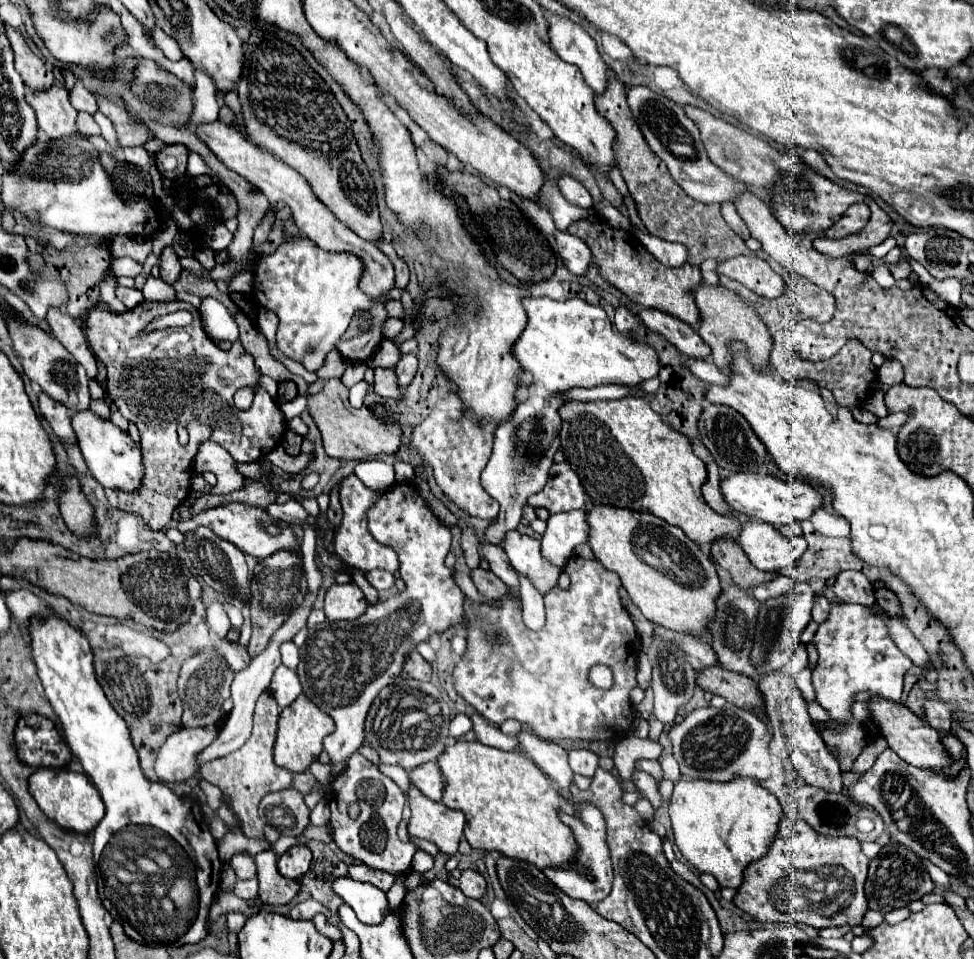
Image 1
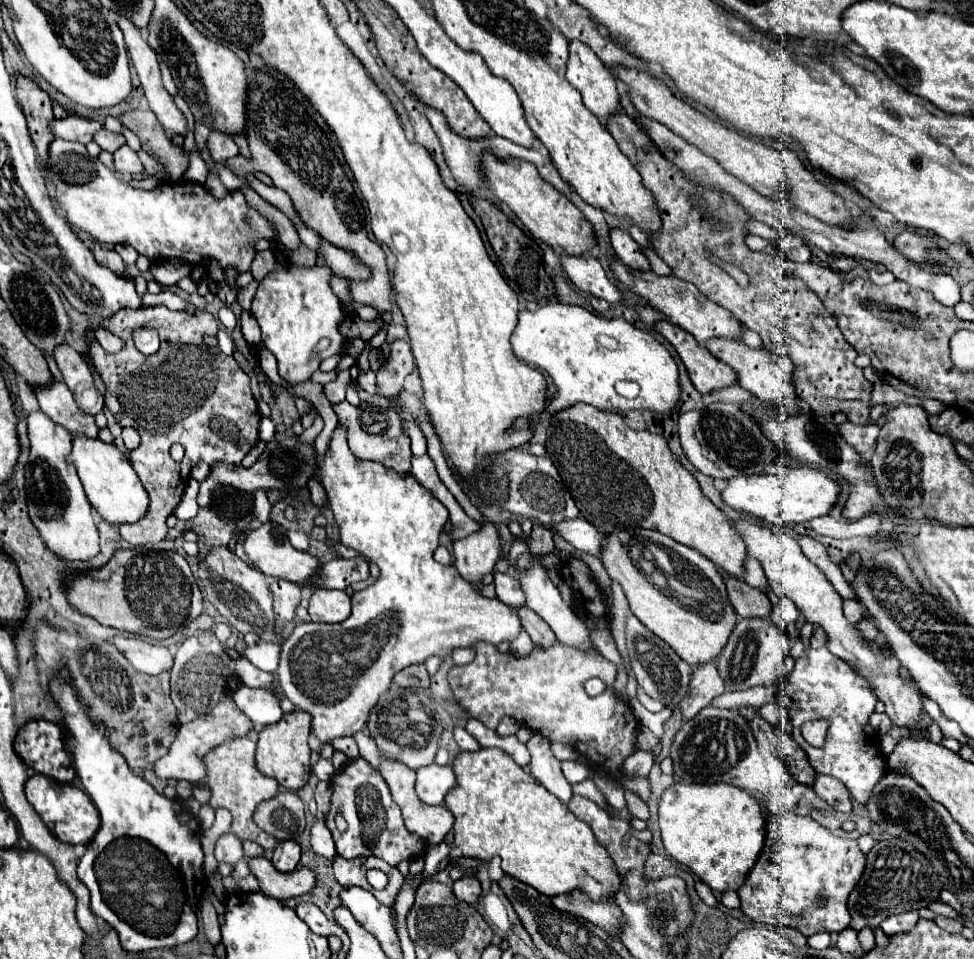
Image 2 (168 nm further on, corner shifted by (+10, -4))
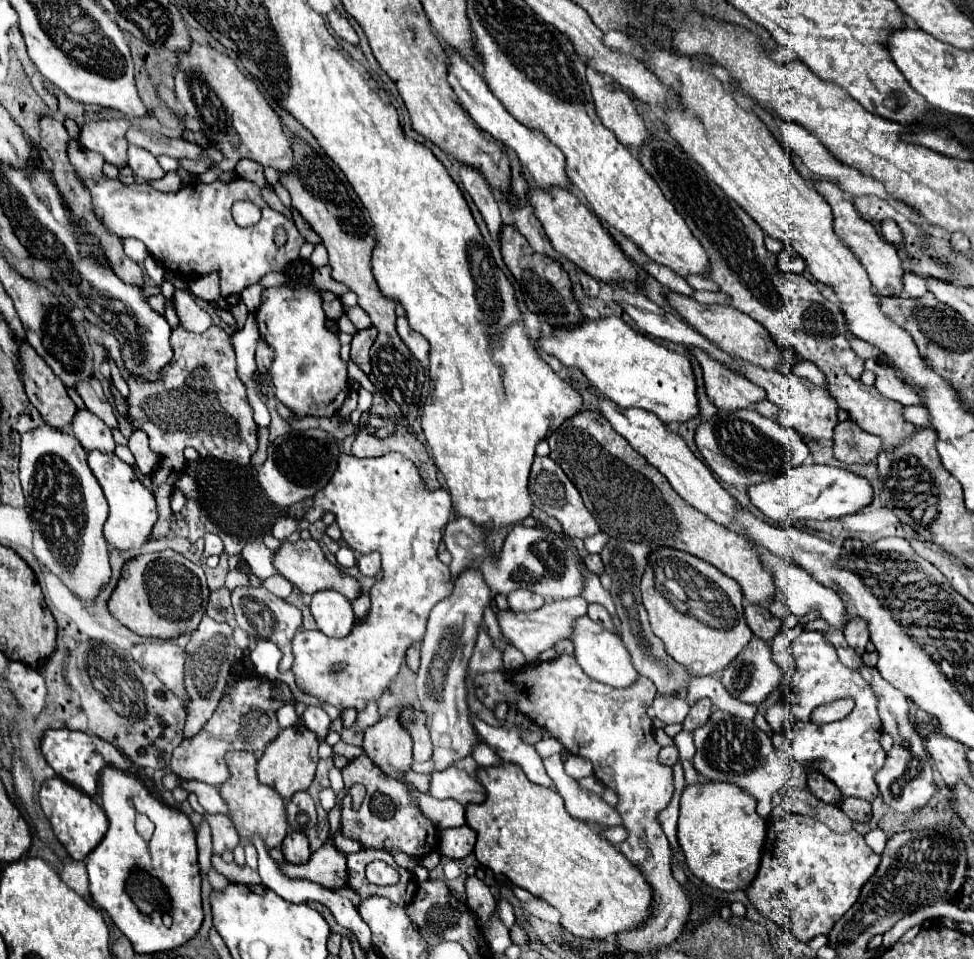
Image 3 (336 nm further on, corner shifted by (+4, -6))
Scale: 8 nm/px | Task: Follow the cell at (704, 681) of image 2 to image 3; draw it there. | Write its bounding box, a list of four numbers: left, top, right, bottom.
[681,699,713,733]

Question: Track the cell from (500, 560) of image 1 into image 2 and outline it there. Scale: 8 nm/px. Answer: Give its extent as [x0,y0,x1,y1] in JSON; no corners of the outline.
[493,573,525,607]

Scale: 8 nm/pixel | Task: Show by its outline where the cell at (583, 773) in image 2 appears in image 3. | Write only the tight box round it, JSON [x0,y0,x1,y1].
[565,755,593,779]

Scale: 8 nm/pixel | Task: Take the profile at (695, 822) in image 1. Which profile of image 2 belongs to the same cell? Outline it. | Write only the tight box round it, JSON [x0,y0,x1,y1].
[659,783,765,893]

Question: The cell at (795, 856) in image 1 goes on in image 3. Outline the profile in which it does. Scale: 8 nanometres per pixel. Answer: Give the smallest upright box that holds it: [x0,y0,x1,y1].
[747,815,879,941]

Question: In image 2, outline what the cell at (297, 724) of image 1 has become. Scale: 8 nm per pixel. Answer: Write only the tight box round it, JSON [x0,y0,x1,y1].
[255,711,311,791]

